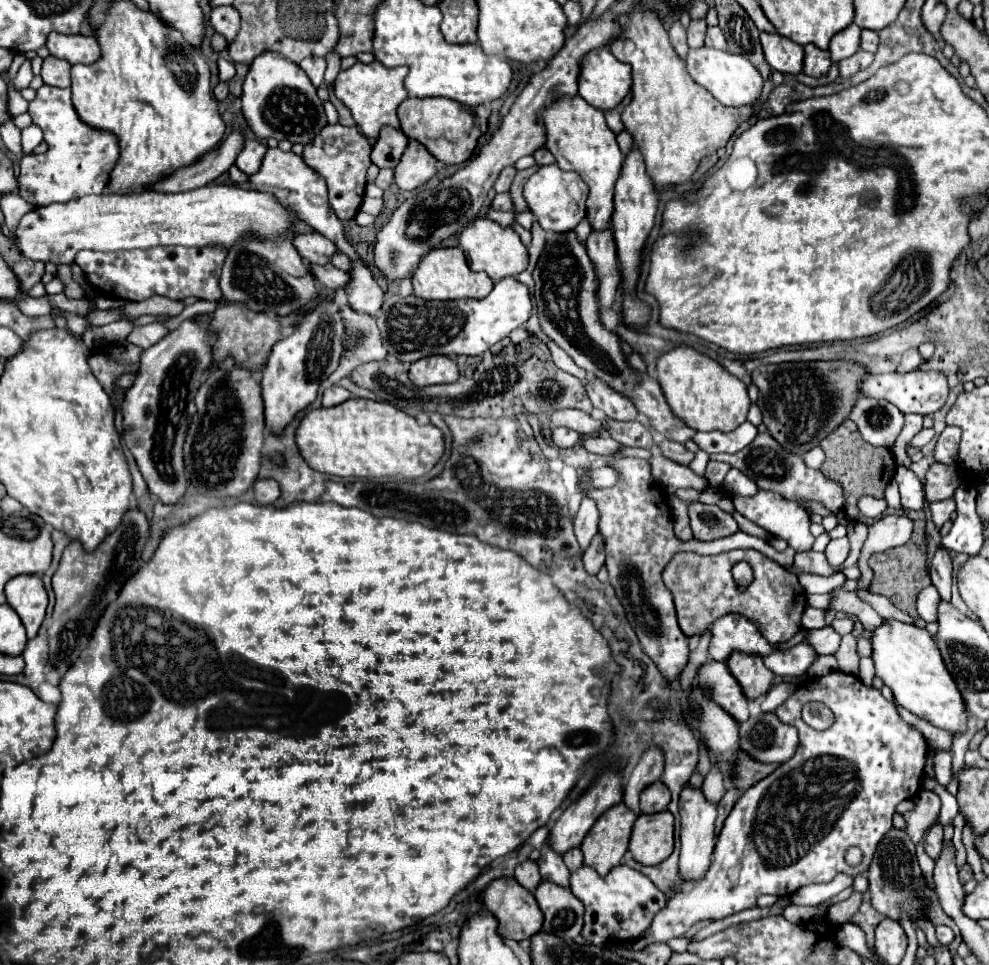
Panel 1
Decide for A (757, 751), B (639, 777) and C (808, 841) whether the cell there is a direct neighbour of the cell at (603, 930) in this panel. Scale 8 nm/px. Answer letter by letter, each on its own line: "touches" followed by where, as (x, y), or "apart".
A: apart
B: apart
C: touches (646, 929)

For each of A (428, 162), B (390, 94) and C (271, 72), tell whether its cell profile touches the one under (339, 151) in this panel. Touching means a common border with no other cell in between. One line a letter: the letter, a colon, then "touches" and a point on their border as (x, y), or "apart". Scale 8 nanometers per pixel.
A: apart
B: touches (363, 133)
C: touches (316, 135)

